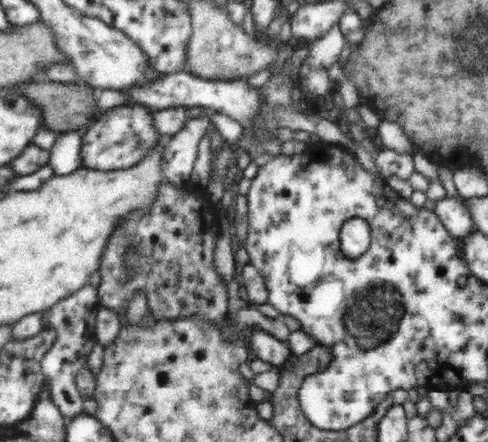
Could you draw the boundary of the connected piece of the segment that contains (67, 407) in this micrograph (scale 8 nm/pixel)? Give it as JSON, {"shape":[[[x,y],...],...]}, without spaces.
{"shape":[[[88,284],[44,312],[50,327],[55,330],[55,341],[41,358],[40,366],[46,391],[49,392],[50,398],[65,419],[71,419],[83,413],[84,400],[77,389],[76,377],[79,370],[87,364],[89,349],[95,341],[94,327],[99,306],[98,288]]]}

